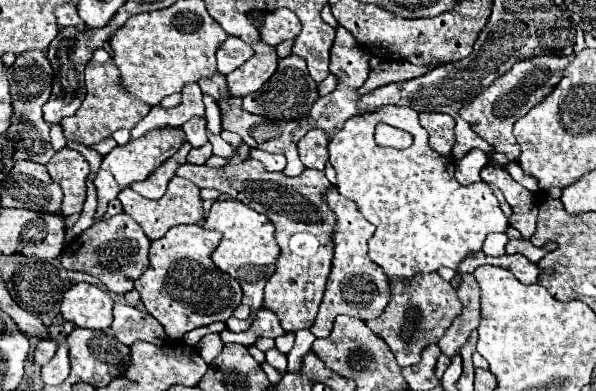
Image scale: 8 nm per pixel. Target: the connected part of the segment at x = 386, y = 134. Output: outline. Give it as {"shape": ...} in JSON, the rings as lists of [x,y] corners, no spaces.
{"shape":[[[383,123],[378,125],[378,136],[375,136],[375,140],[380,146],[396,149],[406,149],[413,143],[413,137],[409,133],[387,124],[385,127]]]}

